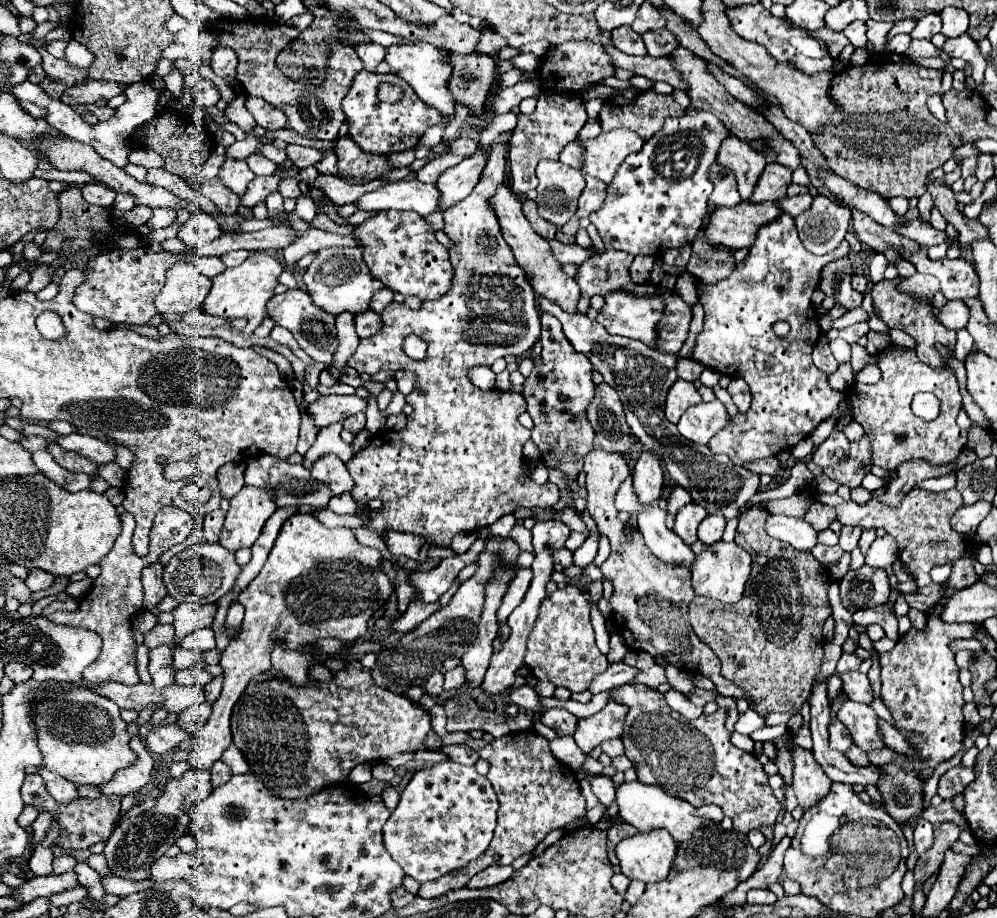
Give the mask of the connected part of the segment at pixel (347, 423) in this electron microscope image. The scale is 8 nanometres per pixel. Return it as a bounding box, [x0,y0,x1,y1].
[343,413,365,433]

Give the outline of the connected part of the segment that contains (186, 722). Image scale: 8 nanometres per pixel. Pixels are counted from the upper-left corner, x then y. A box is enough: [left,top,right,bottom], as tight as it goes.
[177,703,211,735]

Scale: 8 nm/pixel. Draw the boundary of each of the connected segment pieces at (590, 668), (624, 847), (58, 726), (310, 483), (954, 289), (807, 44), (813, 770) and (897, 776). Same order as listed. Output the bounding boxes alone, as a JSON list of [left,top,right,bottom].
[[525,585,609,693],[617,829,677,883],[31,689,137,785],[245,455,333,507],[897,247,979,299],[727,3,833,75],[781,733,833,811],[879,765,923,825]]

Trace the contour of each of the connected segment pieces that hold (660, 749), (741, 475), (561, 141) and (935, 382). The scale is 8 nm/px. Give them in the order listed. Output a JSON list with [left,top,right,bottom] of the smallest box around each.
[[609,683,781,835],[539,297,759,519],[509,93,587,195],[851,349,967,469]]

